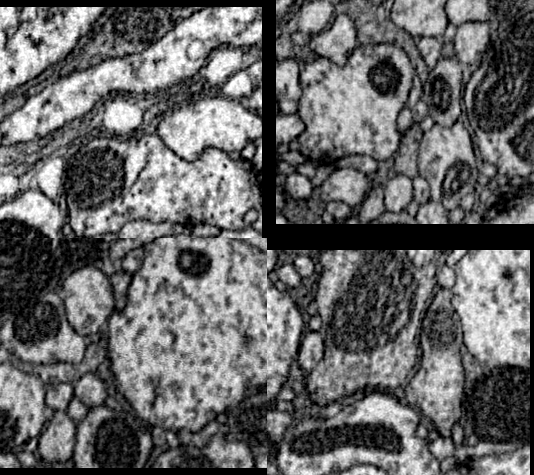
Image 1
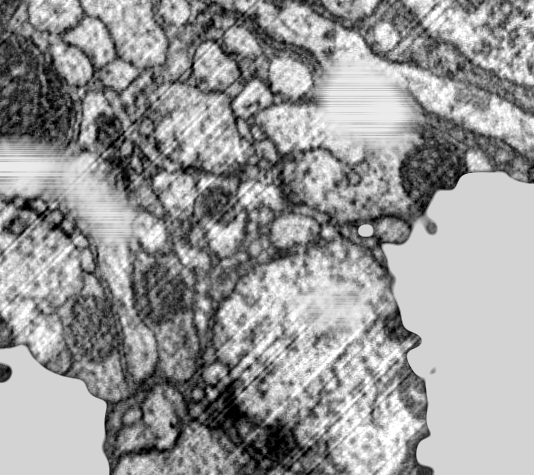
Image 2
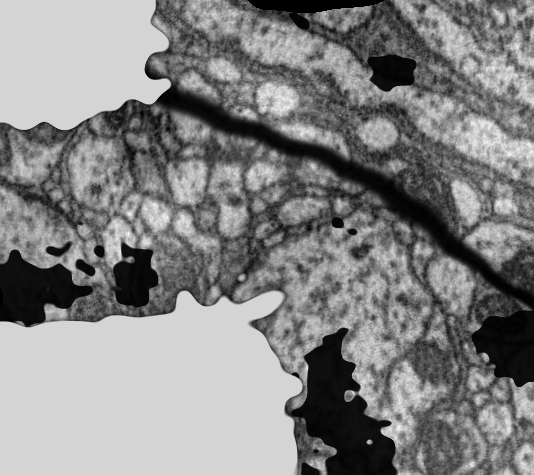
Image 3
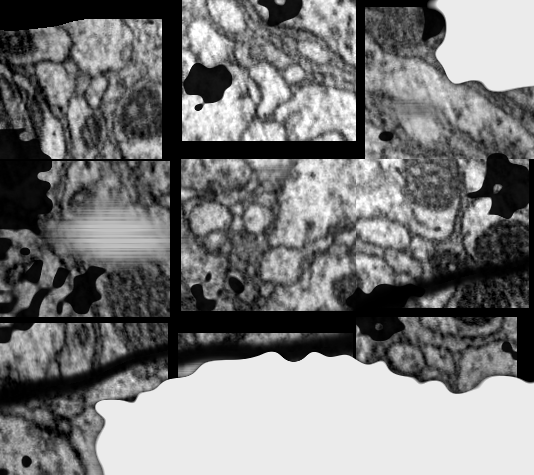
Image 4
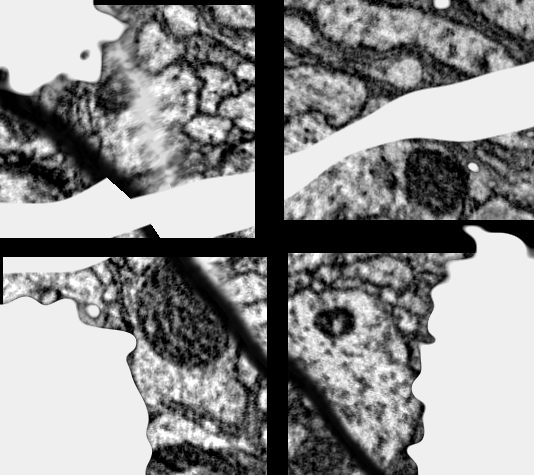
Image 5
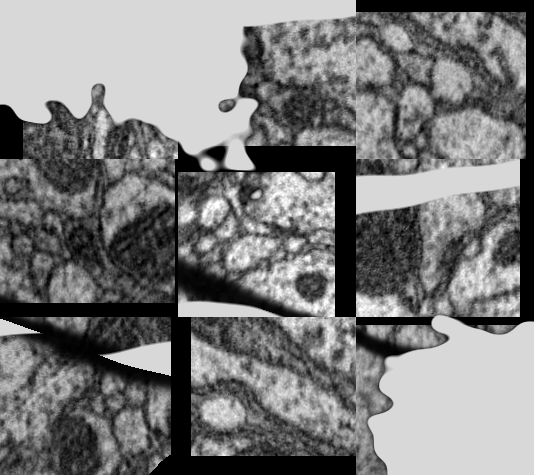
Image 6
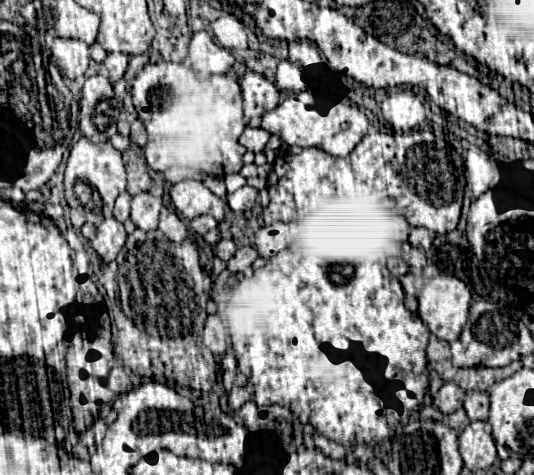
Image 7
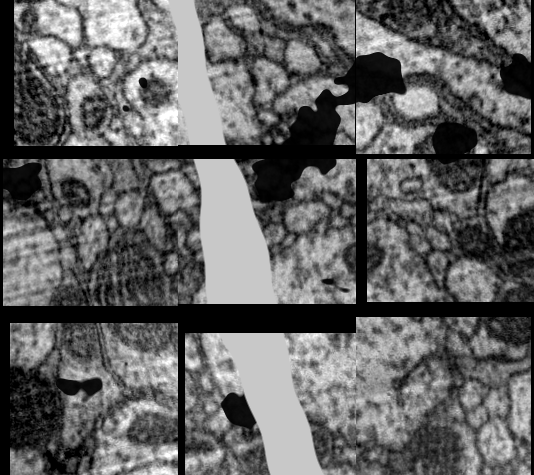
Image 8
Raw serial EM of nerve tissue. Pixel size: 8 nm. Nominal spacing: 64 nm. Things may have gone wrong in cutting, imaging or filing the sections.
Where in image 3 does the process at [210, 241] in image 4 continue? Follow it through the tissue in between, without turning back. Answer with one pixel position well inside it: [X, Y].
[207, 217]

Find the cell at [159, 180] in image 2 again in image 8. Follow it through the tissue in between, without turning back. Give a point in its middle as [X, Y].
[174, 193]

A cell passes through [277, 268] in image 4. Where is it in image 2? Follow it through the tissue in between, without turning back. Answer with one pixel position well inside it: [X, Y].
[288, 230]

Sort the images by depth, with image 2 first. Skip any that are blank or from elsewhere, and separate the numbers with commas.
2, 3, 6, 8, 7, 1, 5, 4

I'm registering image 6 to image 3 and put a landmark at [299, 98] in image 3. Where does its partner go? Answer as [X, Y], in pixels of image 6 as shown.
[472, 82]

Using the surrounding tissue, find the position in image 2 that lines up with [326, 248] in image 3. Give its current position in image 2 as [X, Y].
[311, 274]

